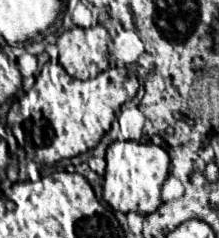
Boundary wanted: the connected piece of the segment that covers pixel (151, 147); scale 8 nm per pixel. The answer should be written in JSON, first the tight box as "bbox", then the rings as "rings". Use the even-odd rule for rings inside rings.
{"bbox":[103,141,170,213],"rings":[[[114,141],[106,151],[106,173],[104,173],[103,199],[116,211],[122,213],[154,213],[162,199],[160,191],[168,177],[170,157],[164,147],[150,141]]]}

